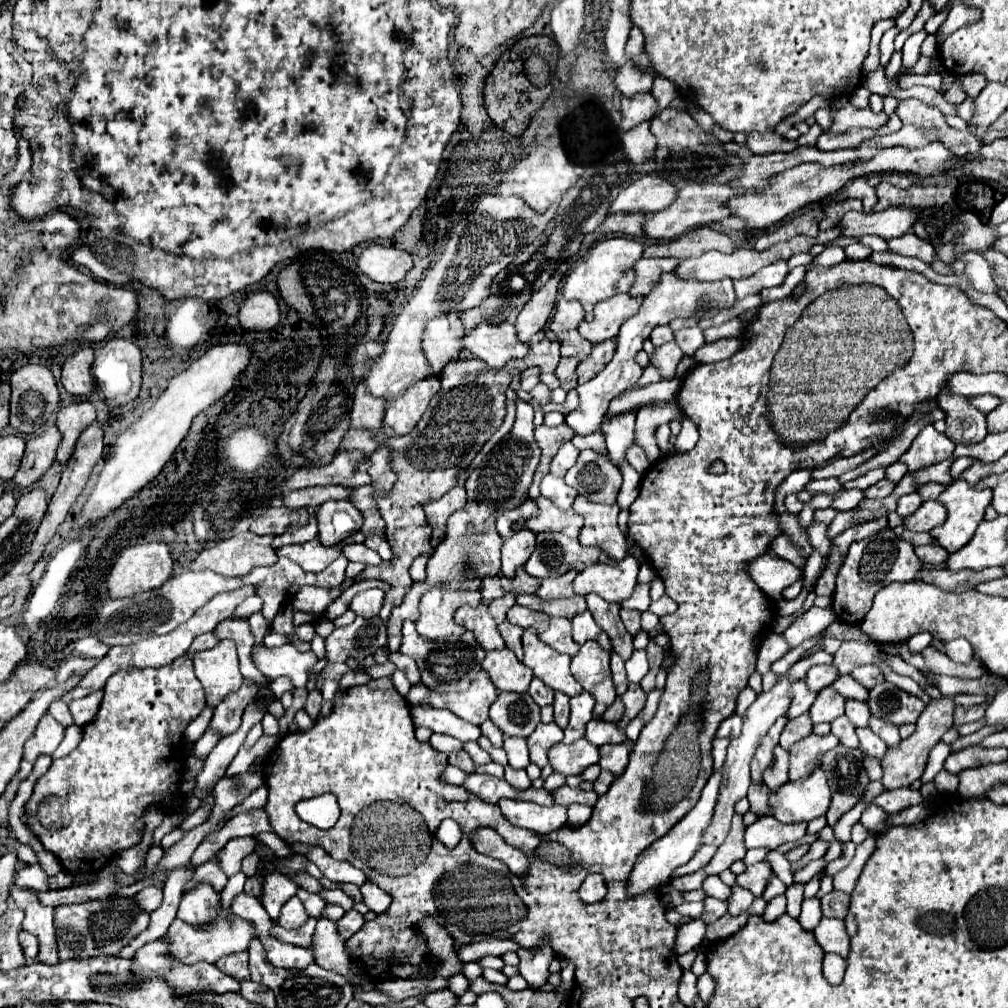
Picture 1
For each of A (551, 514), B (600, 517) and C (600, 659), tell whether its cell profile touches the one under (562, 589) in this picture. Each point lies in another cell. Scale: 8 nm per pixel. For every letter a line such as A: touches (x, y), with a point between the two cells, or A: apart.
A: apart
B: apart
C: apart

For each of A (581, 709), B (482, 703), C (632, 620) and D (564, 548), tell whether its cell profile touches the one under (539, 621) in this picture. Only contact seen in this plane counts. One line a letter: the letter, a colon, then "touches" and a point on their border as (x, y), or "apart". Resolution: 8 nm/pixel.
A: apart
B: apart
C: apart
D: apart

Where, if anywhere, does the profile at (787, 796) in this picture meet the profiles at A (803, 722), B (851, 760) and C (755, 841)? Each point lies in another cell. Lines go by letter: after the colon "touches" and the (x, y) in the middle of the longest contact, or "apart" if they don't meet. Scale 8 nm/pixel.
A: apart
B: touches (829, 787)
C: touches (787, 823)

